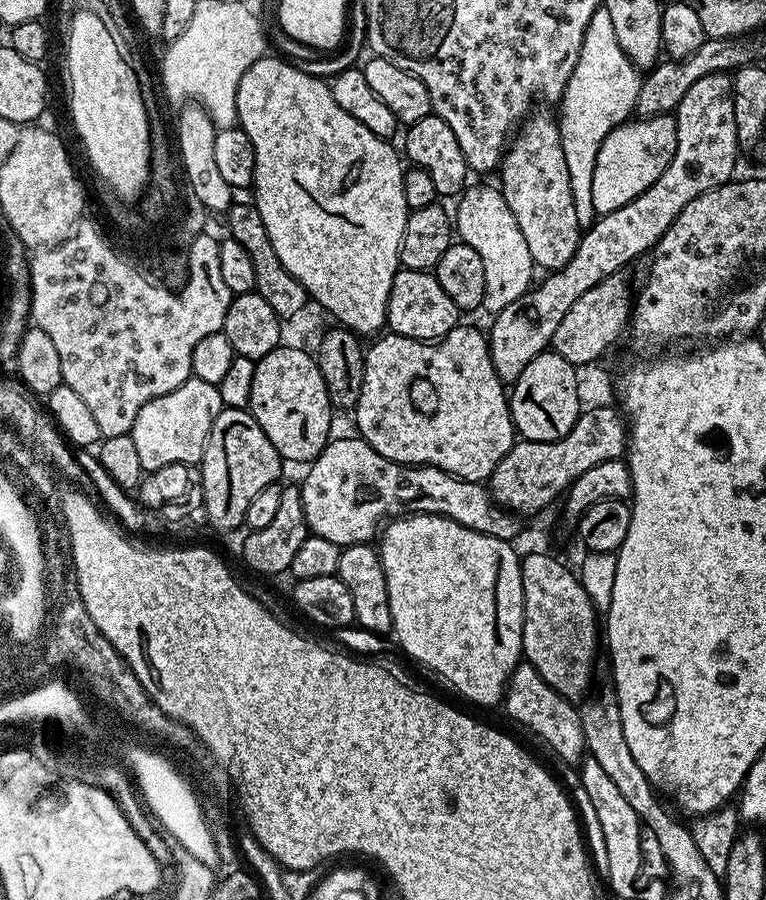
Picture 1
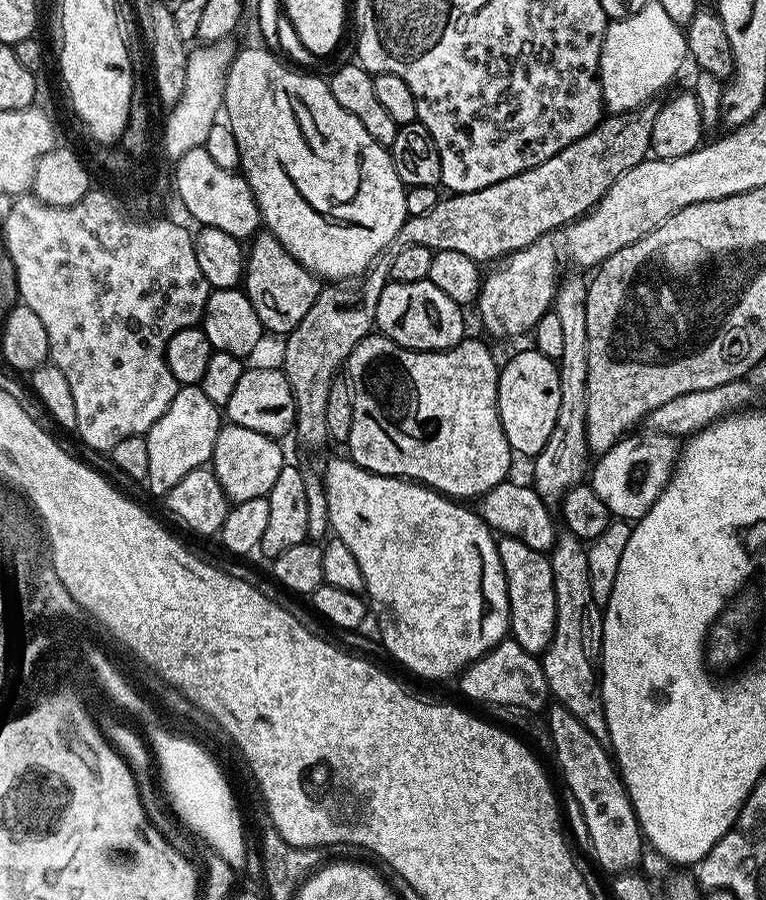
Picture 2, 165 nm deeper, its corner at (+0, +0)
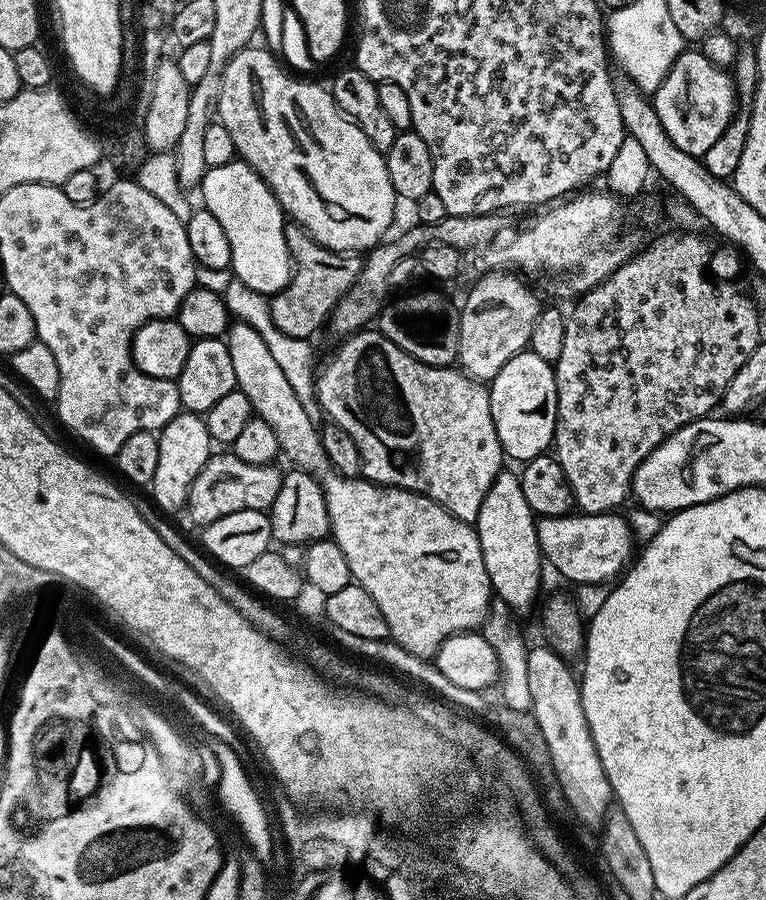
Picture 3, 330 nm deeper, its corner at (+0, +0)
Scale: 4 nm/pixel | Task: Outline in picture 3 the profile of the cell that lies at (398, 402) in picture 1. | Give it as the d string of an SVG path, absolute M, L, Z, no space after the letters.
M361 330L339 341L340 349L315 377L316 398L323 415L342 426L362 454L363 479L389 488L405 488L438 502L459 520L475 522L482 498L505 467L506 457L494 430L490 394L481 381L456 366L423 364L379 330Z

